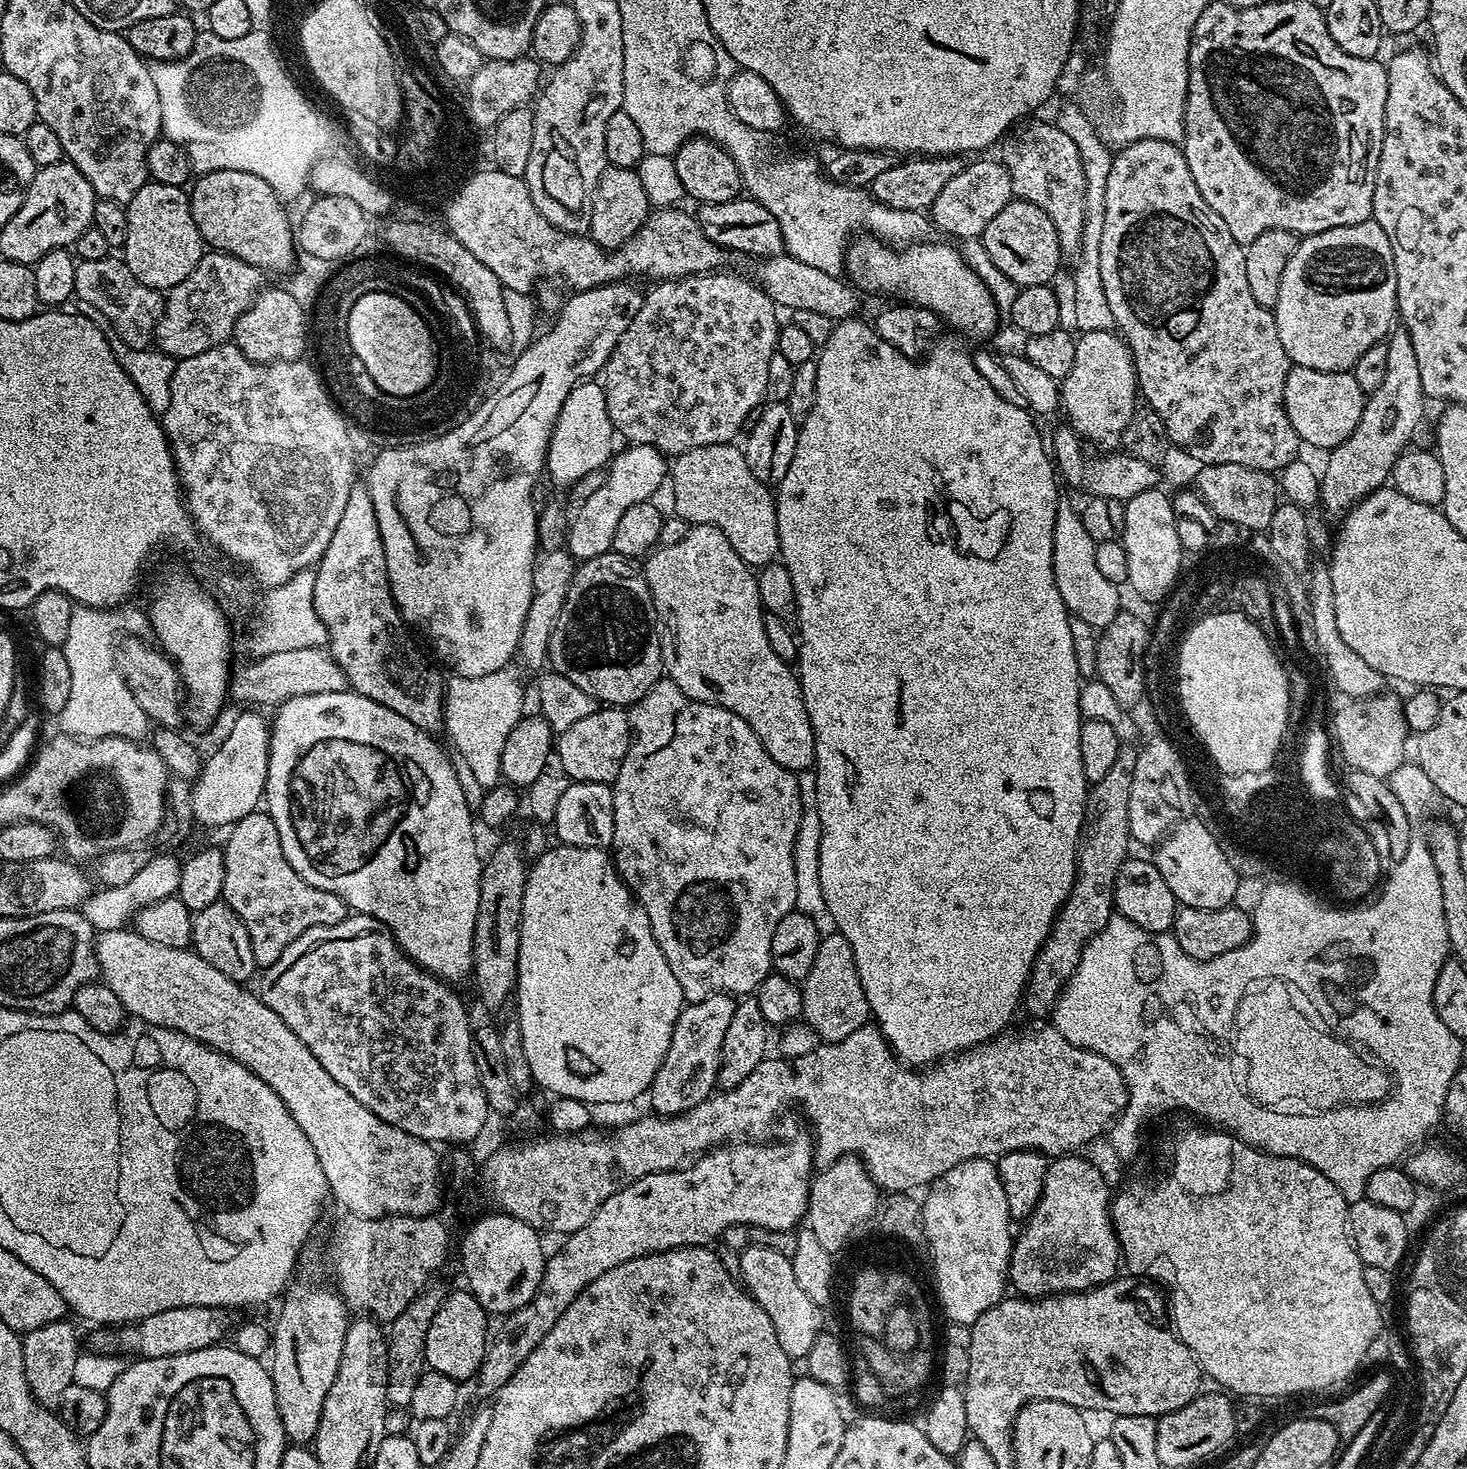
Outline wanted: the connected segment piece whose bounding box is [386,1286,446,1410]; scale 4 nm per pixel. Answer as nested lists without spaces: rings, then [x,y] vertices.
[[[429,1286],[398,1314],[398,1318],[390,1321],[386,1328],[386,1343],[388,1346],[388,1385],[386,1394],[388,1403],[393,1409],[408,1408],[410,1397],[414,1394],[414,1386],[418,1386],[418,1378],[426,1370],[424,1355],[426,1354],[426,1333],[430,1331],[430,1322],[434,1322],[434,1314],[438,1314],[438,1306],[442,1306],[445,1289]]]

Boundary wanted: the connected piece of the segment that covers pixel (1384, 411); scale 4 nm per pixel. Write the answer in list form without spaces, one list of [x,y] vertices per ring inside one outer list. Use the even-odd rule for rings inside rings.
[[[1403,326],[1386,337],[1386,378],[1378,390],[1367,393],[1362,418],[1354,426],[1354,434],[1344,444],[1327,453],[1328,461],[1319,477],[1319,503],[1330,515],[1339,517],[1348,512],[1359,500],[1374,490],[1385,487],[1392,475],[1394,462],[1409,447],[1416,427],[1424,420],[1426,397],[1422,390],[1422,377],[1418,371],[1418,358],[1414,355],[1414,342]]]

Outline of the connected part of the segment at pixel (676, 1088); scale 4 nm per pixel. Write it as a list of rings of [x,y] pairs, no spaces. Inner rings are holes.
[[[729,993],[710,994],[710,998],[702,998],[702,1002],[685,1003],[678,1014],[678,1022],[674,1022],[674,1034],[670,1034],[670,1046],[666,1050],[666,1058],[662,1058],[662,1066],[658,1066],[658,1074],[654,1074],[652,1085],[648,1087],[646,1101],[657,1116],[682,1116],[698,1102],[713,1095],[718,1078],[718,1066],[722,1054],[722,1041],[726,1039],[726,1029],[730,1026],[730,1018],[734,1018],[737,1001]]]

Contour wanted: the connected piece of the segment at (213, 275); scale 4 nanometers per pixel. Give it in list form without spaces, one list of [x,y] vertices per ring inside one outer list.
[[[205,251],[204,256],[186,274],[178,286],[167,289],[164,311],[156,322],[154,344],[177,361],[194,358],[202,350],[229,343],[234,326],[257,294],[265,287],[265,273],[225,252]]]

